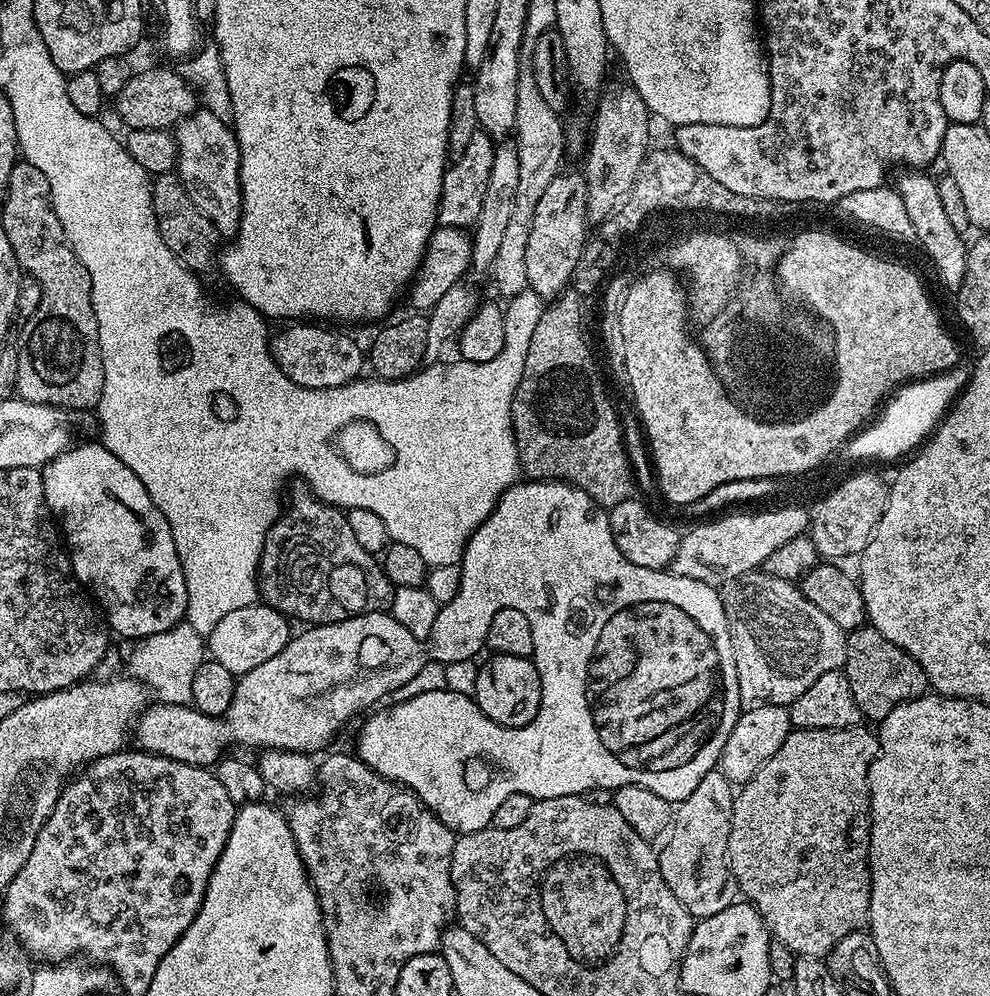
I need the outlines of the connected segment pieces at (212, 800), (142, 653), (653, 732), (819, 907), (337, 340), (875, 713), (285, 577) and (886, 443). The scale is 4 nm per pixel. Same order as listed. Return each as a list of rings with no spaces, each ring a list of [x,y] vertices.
[[[121,750],[109,756],[100,756],[65,787],[50,818],[44,823],[34,842],[34,850],[30,850],[30,858],[26,858],[26,866],[18,870],[14,882],[10,882],[6,894],[2,897],[4,920],[8,923],[7,931],[15,936],[20,945],[28,951],[29,956],[37,961],[59,962],[81,956],[111,968],[121,978],[127,976],[151,978],[158,970],[164,955],[176,945],[182,934],[186,934],[186,930],[192,925],[202,906],[212,871],[228,841],[238,805],[230,802],[222,782],[218,782],[215,771],[207,767],[178,762],[174,758],[166,758],[153,752],[128,751]]]
[[[186,620],[160,634],[144,636],[133,648],[129,673],[151,693],[153,691],[159,703],[176,705],[176,700],[193,692],[194,672],[206,659],[206,642]]]
[[[524,478],[510,485],[510,487],[498,498],[496,508],[480,525],[478,525],[478,527],[476,527],[474,534],[468,539],[468,545],[464,547],[464,554],[460,557],[459,565],[460,585],[458,586],[458,592],[454,594],[454,598],[450,598],[450,602],[439,605],[437,617],[434,618],[433,624],[427,627],[426,644],[430,649],[431,659],[433,661],[449,662],[448,660],[468,660],[471,656],[478,655],[480,647],[483,649],[488,639],[488,627],[490,626],[490,618],[493,612],[498,611],[499,608],[522,610],[522,614],[526,614],[526,619],[530,621],[530,631],[534,634],[534,650],[532,651],[531,659],[534,661],[536,669],[540,672],[542,698],[540,699],[538,714],[526,726],[522,726],[521,728],[507,728],[490,719],[490,717],[478,707],[475,699],[473,699],[471,695],[463,696],[460,692],[450,692],[451,690],[445,689],[434,690],[433,693],[418,694],[417,697],[410,698],[409,701],[393,703],[385,712],[373,711],[371,713],[373,716],[365,722],[364,729],[360,732],[360,741],[356,744],[357,749],[355,748],[360,760],[366,767],[373,768],[380,776],[384,776],[388,780],[394,780],[396,783],[404,785],[405,788],[411,788],[412,791],[416,793],[416,797],[418,797],[454,834],[477,832],[478,830],[489,827],[492,822],[494,810],[498,810],[499,804],[501,804],[505,798],[510,798],[510,794],[526,794],[527,796],[531,796],[533,801],[538,801],[545,800],[546,798],[562,798],[563,796],[583,796],[584,793],[594,790],[595,788],[611,788],[615,790],[627,784],[646,786],[646,790],[654,790],[654,794],[662,794],[662,798],[666,798],[673,802],[685,800],[686,798],[690,798],[690,794],[694,794],[698,782],[702,782],[702,778],[706,778],[706,774],[710,774],[717,765],[719,765],[722,746],[726,746],[726,738],[730,738],[730,730],[734,730],[734,722],[739,718],[742,711],[740,707],[740,691],[738,690],[738,674],[734,666],[734,650],[730,646],[730,630],[726,622],[726,610],[722,610],[719,591],[717,591],[713,585],[707,584],[706,582],[698,582],[694,578],[676,576],[670,570],[634,566],[634,562],[630,562],[625,558],[622,554],[622,550],[618,550],[618,546],[614,542],[614,534],[610,530],[610,522],[608,521],[608,512],[601,508],[598,502],[594,502],[594,498],[590,498],[590,494],[586,494],[586,490],[577,488],[574,484],[558,480],[529,480]]]
[[[864,726],[855,728],[839,728],[838,730],[806,730],[805,728],[793,728],[790,735],[786,738],[786,742],[782,742],[782,746],[778,746],[778,751],[775,754],[770,754],[770,758],[765,762],[760,769],[754,774],[754,778],[750,778],[744,784],[739,785],[738,791],[735,793],[732,801],[732,821],[730,822],[730,838],[728,839],[728,867],[732,869],[732,876],[736,879],[736,887],[739,895],[743,897],[747,903],[752,904],[760,911],[760,917],[766,922],[768,931],[775,943],[780,944],[784,948],[789,948],[792,954],[796,956],[818,956],[821,958],[827,957],[830,950],[834,950],[834,946],[838,946],[838,942],[842,942],[842,938],[846,938],[846,934],[855,932],[855,927],[864,920],[865,908],[868,907],[868,885],[865,875],[864,855],[867,847],[867,797],[865,796],[864,775],[868,772],[868,765],[876,758],[878,751],[878,736],[875,731],[867,732]]]
[[[292,322],[285,332],[271,337],[270,351],[274,362],[298,386],[314,390],[326,390],[334,386],[346,386],[357,379],[366,368],[366,352],[352,336],[344,332],[335,332],[335,327],[321,326],[316,322]]]
[[[865,626],[847,633],[846,658],[843,672],[850,682],[854,702],[858,702],[861,717],[875,722],[884,721],[898,706],[925,695],[930,685],[920,663],[902,646],[894,646],[886,634],[877,628]]]
[[[300,482],[297,485],[297,488],[292,492],[292,497],[289,500],[287,497],[286,507],[283,509],[280,519],[264,535],[264,549],[260,552],[260,570],[258,573],[259,599],[293,621],[305,620],[303,623],[308,626],[338,622],[336,616],[343,616],[346,619],[351,616],[361,616],[363,612],[388,612],[392,607],[394,585],[386,578],[381,561],[373,553],[364,550],[361,543],[354,538],[353,531],[350,530],[350,522],[343,511],[330,510],[329,505],[312,493],[312,489],[308,487],[307,483]]]
[[[966,358],[961,359],[955,368],[937,376],[912,381],[911,384],[897,389],[885,403],[879,415],[849,439],[838,451],[837,462],[839,461],[844,466],[852,466],[866,459],[894,460],[902,454],[909,455],[915,451],[939,425],[956,396],[967,384],[971,376],[972,364],[970,360],[966,360]]]

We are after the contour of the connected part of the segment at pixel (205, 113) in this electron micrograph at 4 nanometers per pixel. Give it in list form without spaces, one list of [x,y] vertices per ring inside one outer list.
[[[197,107],[185,120],[175,125],[176,137],[176,167],[184,189],[190,194],[190,202],[210,218],[217,233],[221,237],[231,238],[240,229],[240,215],[242,214],[242,190],[240,189],[240,147],[236,141],[236,133],[222,118],[218,118],[209,108]]]

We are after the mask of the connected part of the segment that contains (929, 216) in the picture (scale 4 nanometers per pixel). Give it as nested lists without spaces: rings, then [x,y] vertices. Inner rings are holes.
[[[908,170],[903,173],[905,176],[894,188],[899,192],[905,203],[905,208],[910,214],[910,220],[914,226],[915,243],[920,243],[924,247],[926,255],[932,259],[932,264],[936,267],[936,272],[940,275],[940,280],[951,290],[959,289],[962,278],[966,274],[966,258],[968,257],[968,244],[965,237],[958,230],[954,230],[950,217],[942,207],[942,197],[938,195],[938,186],[933,177],[924,175],[920,170]]]

